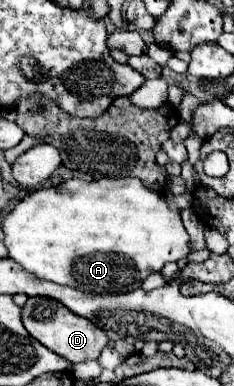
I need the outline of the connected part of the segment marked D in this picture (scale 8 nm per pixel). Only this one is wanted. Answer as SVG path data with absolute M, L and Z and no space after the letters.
M30 297L26 301L26 305L22 307L22 321L34 339L38 339L44 347L58 353L72 365L90 361L90 359L98 359L100 351L108 345L108 337L104 335L104 331L100 331L100 327L96 327L92 321L72 313L60 301L54 301L48 297Z

